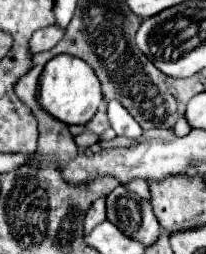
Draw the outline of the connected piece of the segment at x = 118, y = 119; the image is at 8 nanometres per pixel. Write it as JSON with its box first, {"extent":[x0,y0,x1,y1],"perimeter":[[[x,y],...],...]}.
{"extent":[109,99,143,139],"perimeter":[[[115,99],[109,101],[109,123],[117,135],[123,135],[129,139],[137,139],[143,133],[143,129],[131,117],[131,113],[121,103],[115,103]]]}

